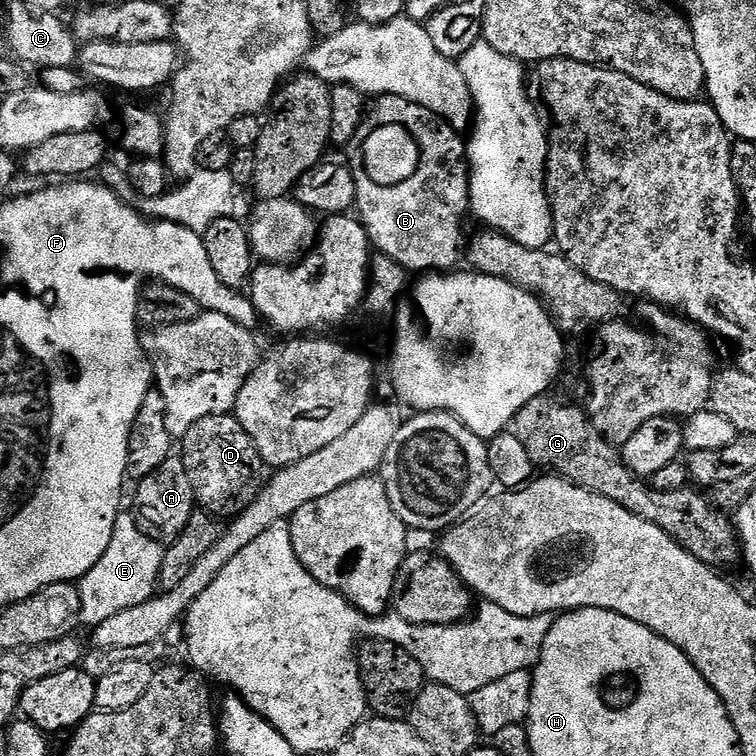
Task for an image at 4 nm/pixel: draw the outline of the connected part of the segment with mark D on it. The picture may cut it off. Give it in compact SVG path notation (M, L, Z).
M235 415L202 418L183 437L182 444L182 459L193 475L199 505L215 515L237 516L254 503L266 483L266 465Z

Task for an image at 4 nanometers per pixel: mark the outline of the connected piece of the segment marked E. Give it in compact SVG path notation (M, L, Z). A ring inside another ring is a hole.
M122 514L118 517L106 554L102 554L100 561L78 581L82 598L81 625L101 624L106 622L106 618L118 614L118 610L126 610L130 606L138 606L142 602L153 599L160 582L164 553L165 549L161 541L151 540L140 529L135 515Z

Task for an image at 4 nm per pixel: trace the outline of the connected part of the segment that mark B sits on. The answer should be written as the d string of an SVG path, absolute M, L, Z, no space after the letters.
M388 96L388 104L382 104L384 108L381 108L378 103L365 115L364 123L361 124L362 130L378 130L382 126L395 126L398 130L416 130L418 138L422 140L422 152L420 152L420 158L418 158L418 172L412 172L412 174L406 174L404 180L400 182L394 182L394 184L380 184L380 182L372 182L372 174L368 174L368 162L366 162L366 148L368 144L360 142L358 137L352 139L356 143L356 148L359 148L359 152L356 152L356 156L353 156L350 152L347 153L346 160L352 169L354 174L354 182L356 183L356 202L354 205L355 211L358 213L358 219L361 224L364 225L366 234L368 235L371 247L375 249L377 253L384 253L389 258L396 260L402 267L406 268L409 273L412 274L424 274L429 270L452 270L457 267L456 264L466 252L466 235L464 236L464 215L467 217L470 212L470 205L468 203L468 182L470 179L470 169L468 167L468 146L465 137L461 135L459 131L452 128L449 123L441 123L439 119L432 115L432 113L426 111L425 108L421 108L417 104L414 108L408 108L408 102L406 104L400 104L400 96Z

